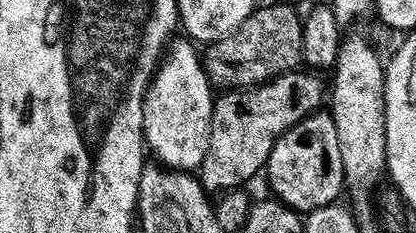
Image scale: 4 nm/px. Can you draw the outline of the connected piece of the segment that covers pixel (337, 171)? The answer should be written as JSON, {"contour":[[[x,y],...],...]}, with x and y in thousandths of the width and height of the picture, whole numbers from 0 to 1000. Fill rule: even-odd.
{"contour":[[[769,476],[688,567],[661,622],[637,742],[647,751],[654,833],[724,923],[808,876],[832,815],[832,777],[810,536],[793,481]]]}

